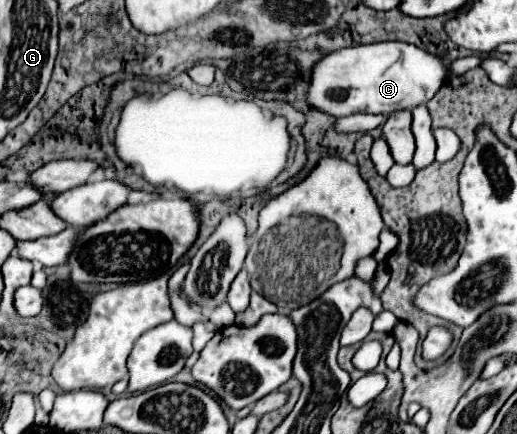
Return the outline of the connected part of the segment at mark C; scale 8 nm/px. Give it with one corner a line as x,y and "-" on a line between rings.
382,41
370,45
344,47
328,53
312,65
312,81
306,93
308,105
330,117
344,117
352,113
380,113
388,115
402,109
414,109
430,101
444,79
448,67
440,57
426,53
410,43

